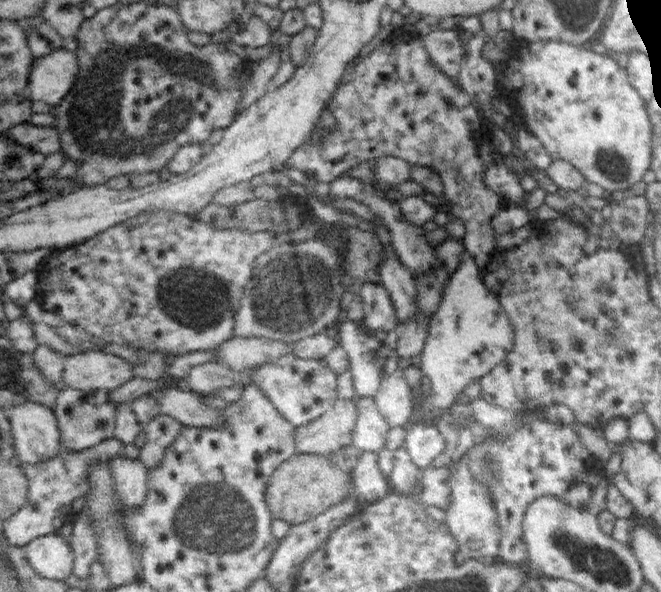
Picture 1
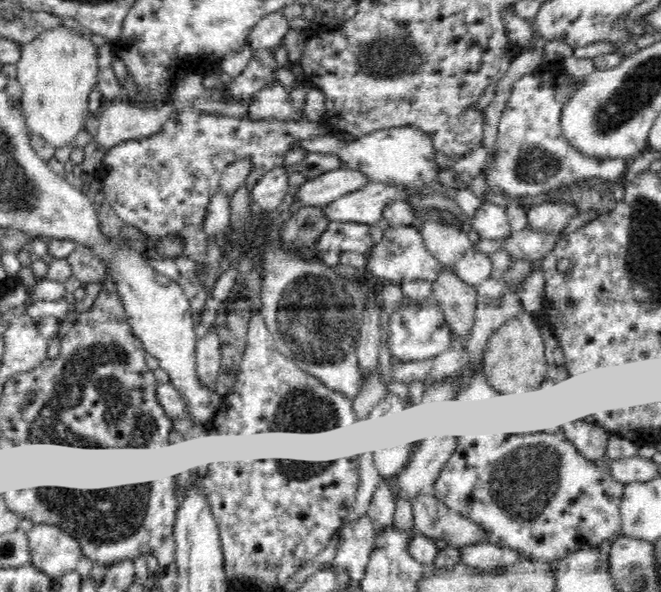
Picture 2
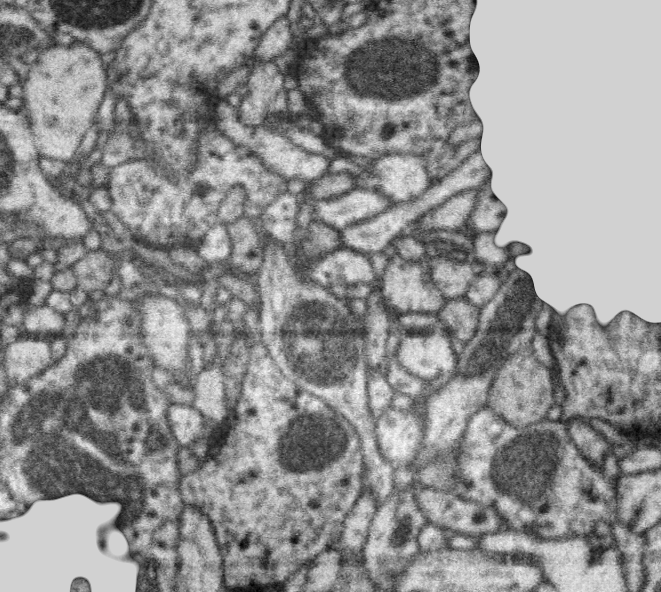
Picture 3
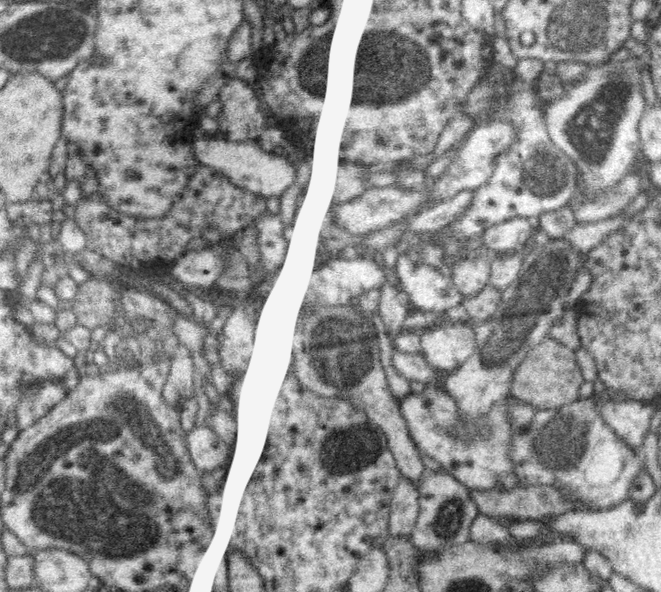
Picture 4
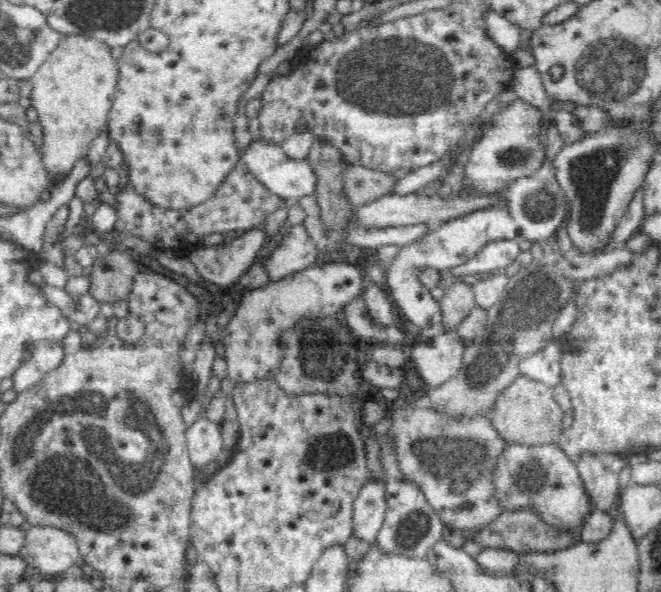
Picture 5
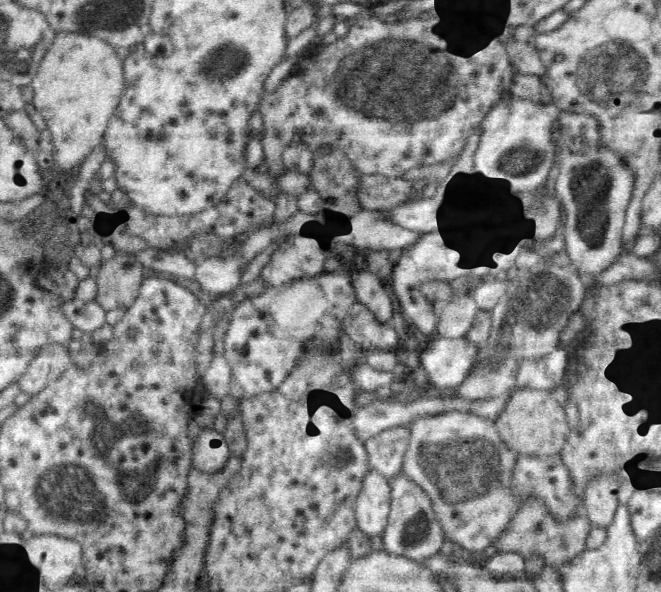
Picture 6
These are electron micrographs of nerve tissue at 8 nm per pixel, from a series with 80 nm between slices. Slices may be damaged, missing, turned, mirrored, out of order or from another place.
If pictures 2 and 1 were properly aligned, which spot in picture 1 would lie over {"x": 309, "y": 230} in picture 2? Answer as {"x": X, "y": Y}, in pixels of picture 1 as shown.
{"x": 370, "y": 268}

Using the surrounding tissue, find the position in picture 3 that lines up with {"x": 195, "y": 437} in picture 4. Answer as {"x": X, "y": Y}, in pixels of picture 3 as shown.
{"x": 189, "y": 421}

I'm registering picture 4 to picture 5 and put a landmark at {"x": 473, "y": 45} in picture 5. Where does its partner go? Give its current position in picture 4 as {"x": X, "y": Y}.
{"x": 450, "y": 31}

